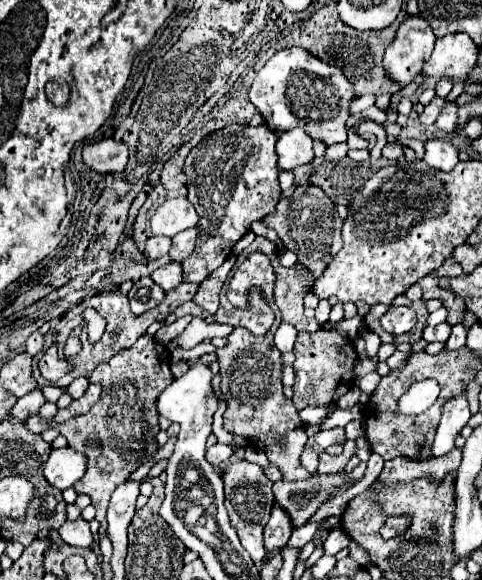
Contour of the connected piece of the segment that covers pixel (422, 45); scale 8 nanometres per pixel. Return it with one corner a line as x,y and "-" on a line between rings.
406,16
406,20
402,20
402,24
396,32
396,38
384,52
382,68
384,68
386,76
402,88
408,86
410,82
414,82
414,78
420,74
422,66
428,62
428,58
434,50
434,40
436,40
436,36
434,36
430,24
422,20
422,16

